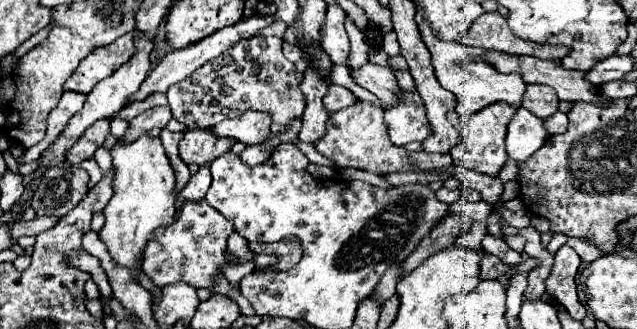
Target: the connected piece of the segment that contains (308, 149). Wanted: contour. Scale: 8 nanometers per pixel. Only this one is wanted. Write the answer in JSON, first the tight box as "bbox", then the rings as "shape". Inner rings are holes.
{"bbox":[296,141,337,169],"shape":[[[300,141],[300,143],[296,143],[296,145],[307,156],[310,163],[329,166],[337,169],[337,166],[333,162],[331,162],[331,160],[329,160],[327,157],[320,154],[316,150],[314,145],[310,143],[304,143],[302,141]]]}

